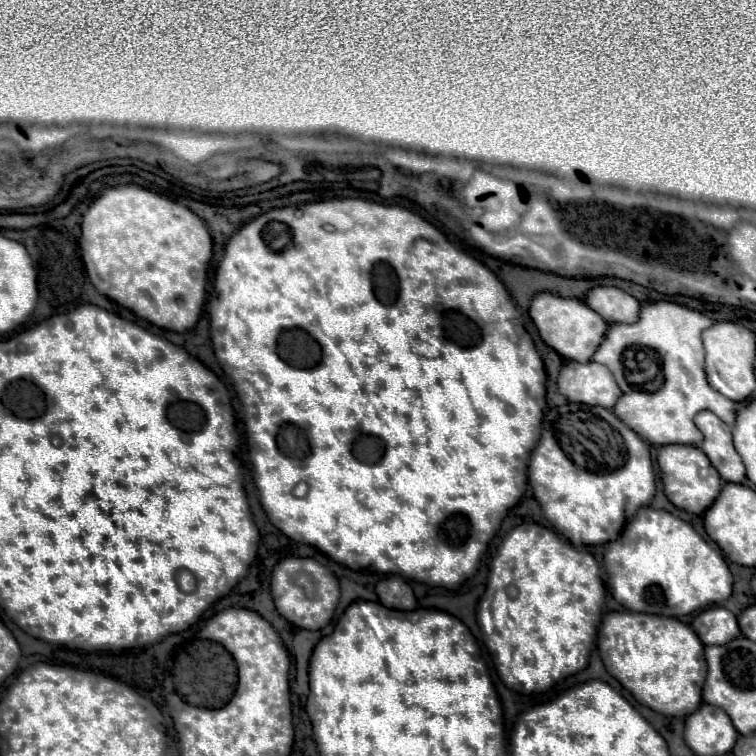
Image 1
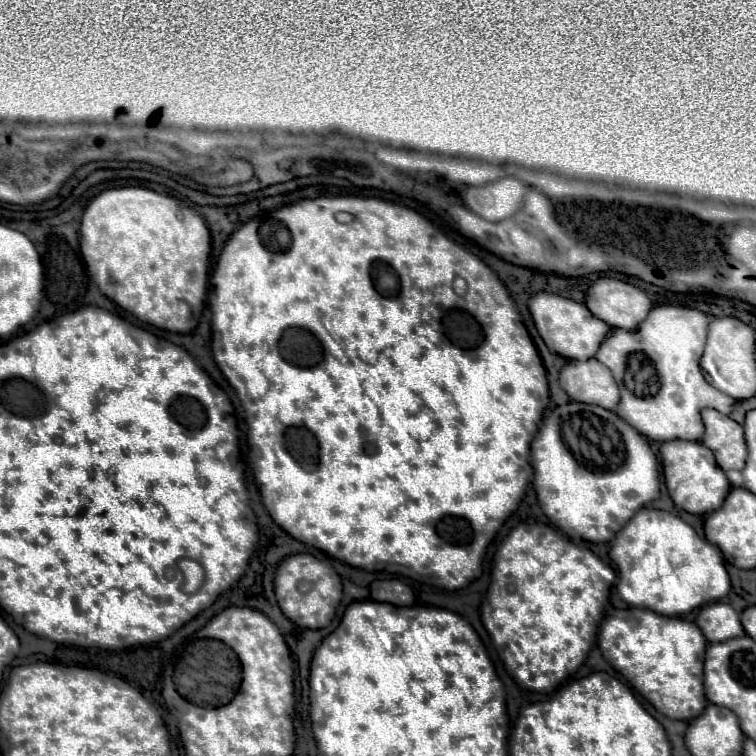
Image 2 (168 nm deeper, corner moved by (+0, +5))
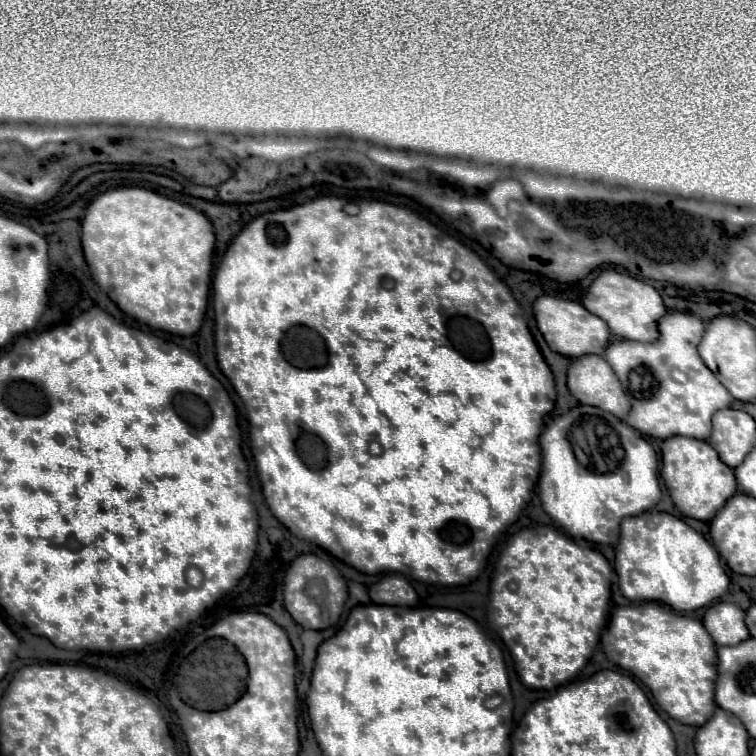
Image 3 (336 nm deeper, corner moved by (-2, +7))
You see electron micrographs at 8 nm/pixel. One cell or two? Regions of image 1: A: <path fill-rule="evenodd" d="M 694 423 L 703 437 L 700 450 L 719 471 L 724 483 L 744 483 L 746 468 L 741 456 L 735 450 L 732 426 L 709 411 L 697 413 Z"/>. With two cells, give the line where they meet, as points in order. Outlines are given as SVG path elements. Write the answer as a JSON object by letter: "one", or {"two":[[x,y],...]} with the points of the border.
{"A":"one"}

